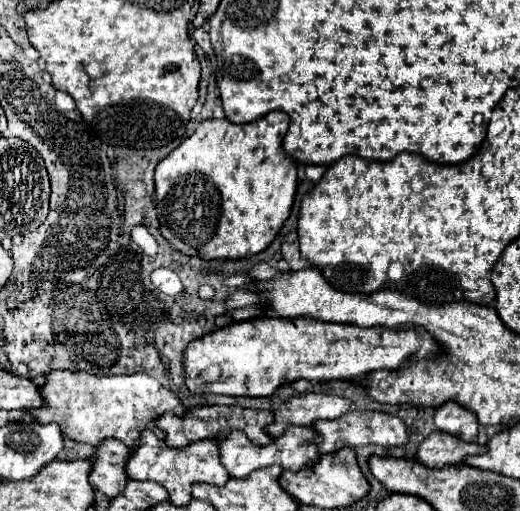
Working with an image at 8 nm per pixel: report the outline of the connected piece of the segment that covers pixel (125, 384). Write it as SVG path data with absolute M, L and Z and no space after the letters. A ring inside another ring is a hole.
M51 370L45 374L45 384L41 386L43 406L37 410L25 410L37 422L49 424L57 422L61 432L75 442L85 442L97 446L103 438L121 440L129 450L139 442L141 432L161 416L171 410L177 416L183 416L185 406L171 392L165 390L155 378L147 374L123 374L123 376L97 376L91 372L69 372L69 370Z

